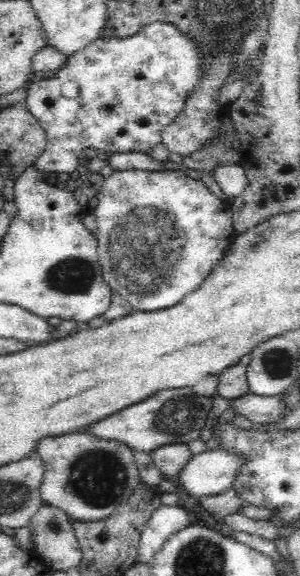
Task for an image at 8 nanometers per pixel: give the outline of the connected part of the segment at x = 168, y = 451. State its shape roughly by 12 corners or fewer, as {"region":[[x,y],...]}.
{"region":[[187,443],[151,452],[153,466],[175,481],[191,460]]}

